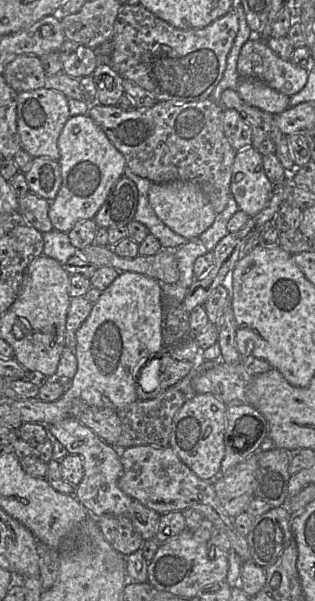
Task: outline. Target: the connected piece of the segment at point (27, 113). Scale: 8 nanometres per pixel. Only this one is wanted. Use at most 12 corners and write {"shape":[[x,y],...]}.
{"shape":[[44,87],[18,93],[21,149],[60,158],[68,98]]}

